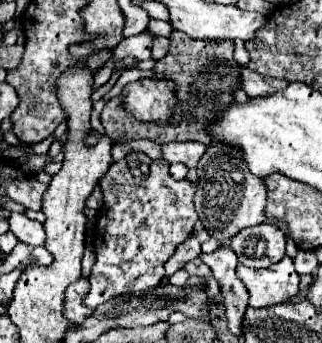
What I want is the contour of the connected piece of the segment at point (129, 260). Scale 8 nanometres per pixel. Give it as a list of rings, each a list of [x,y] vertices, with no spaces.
[[[122,158],[102,176],[100,188],[104,204],[94,238],[96,264],[88,276],[90,290],[84,298],[88,308],[100,306],[124,292],[156,288],[164,276],[164,262],[174,254],[178,244],[190,238],[198,220],[194,210],[194,192],[198,184],[188,178],[174,180],[168,168],[170,164],[164,158],[152,160],[148,176],[138,180],[132,176],[128,160]]]

